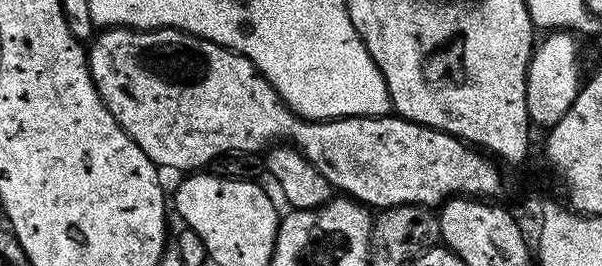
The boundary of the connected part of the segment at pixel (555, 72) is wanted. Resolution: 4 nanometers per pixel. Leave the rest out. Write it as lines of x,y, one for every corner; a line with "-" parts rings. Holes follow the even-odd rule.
553,31
534,48
526,77
526,113
536,127
549,129
568,112
579,95
581,78
577,63
576,39
570,32
-
539,126
539,127
538,127

